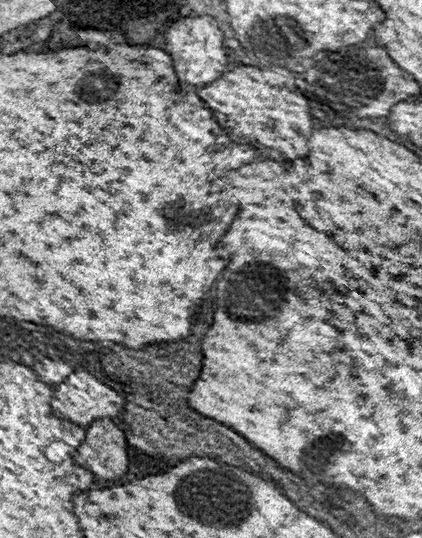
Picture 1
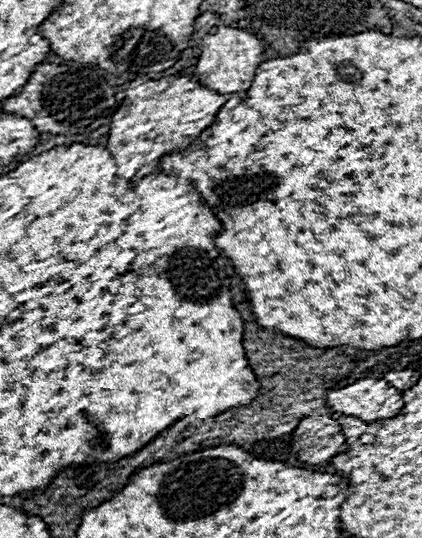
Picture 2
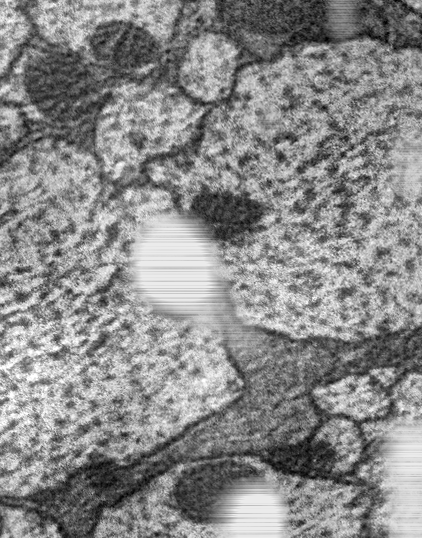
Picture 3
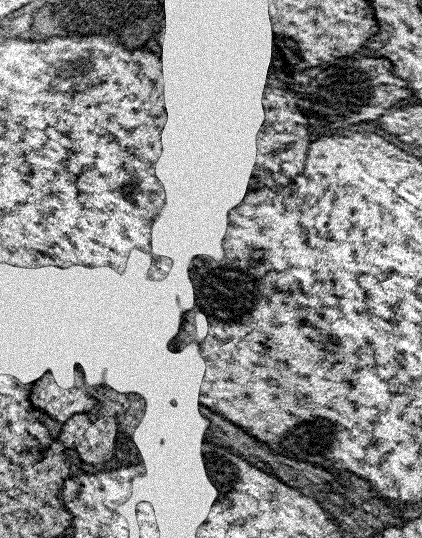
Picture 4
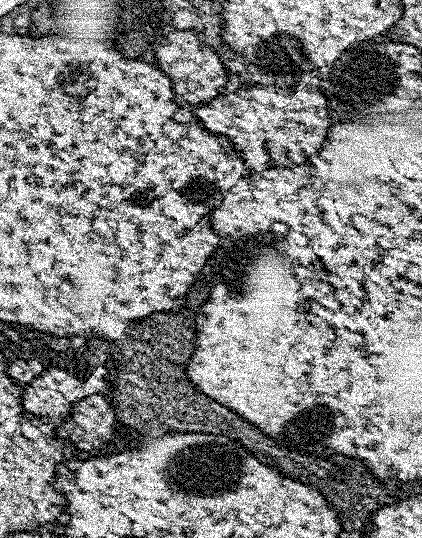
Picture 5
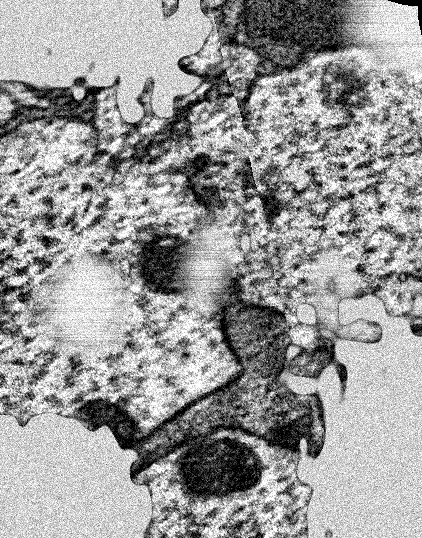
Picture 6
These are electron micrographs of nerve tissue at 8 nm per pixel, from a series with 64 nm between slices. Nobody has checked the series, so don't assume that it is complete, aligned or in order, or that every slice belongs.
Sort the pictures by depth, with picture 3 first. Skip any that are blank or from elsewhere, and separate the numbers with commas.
3, 2, 1, 6, 4, 5

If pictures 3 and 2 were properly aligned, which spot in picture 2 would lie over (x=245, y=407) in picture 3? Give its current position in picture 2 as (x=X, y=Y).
(x=258, y=407)

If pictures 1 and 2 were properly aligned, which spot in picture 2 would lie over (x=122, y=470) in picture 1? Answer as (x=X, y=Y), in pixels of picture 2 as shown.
(x=301, y=453)

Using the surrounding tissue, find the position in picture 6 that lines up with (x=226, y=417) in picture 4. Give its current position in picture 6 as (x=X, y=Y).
(x=191, y=403)

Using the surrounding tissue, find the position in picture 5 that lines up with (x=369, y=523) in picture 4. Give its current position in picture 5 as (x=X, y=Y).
(x=365, y=505)

